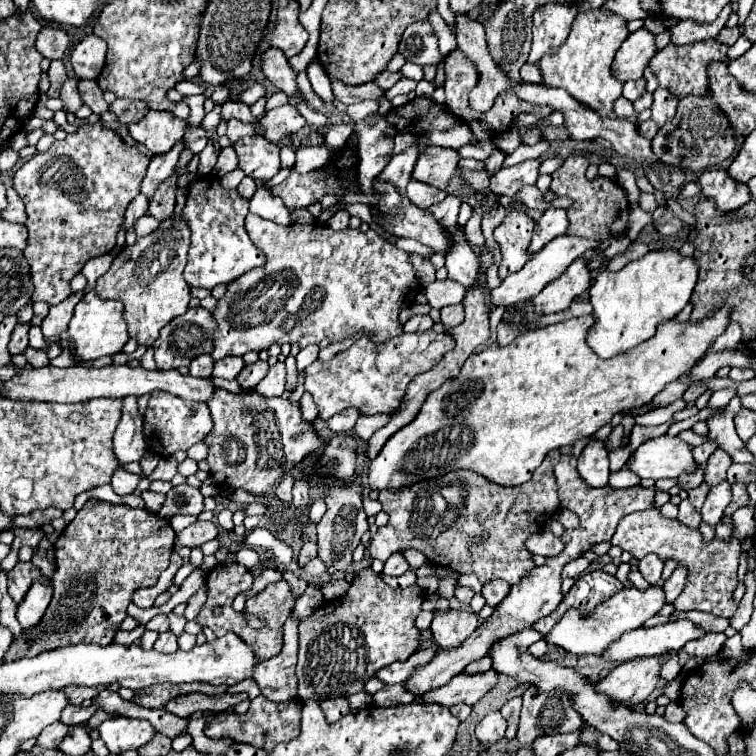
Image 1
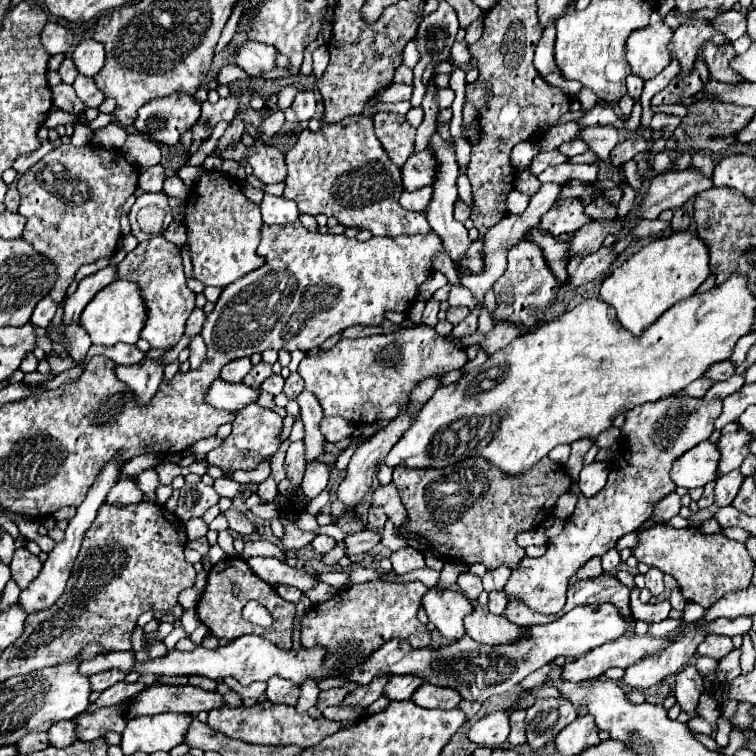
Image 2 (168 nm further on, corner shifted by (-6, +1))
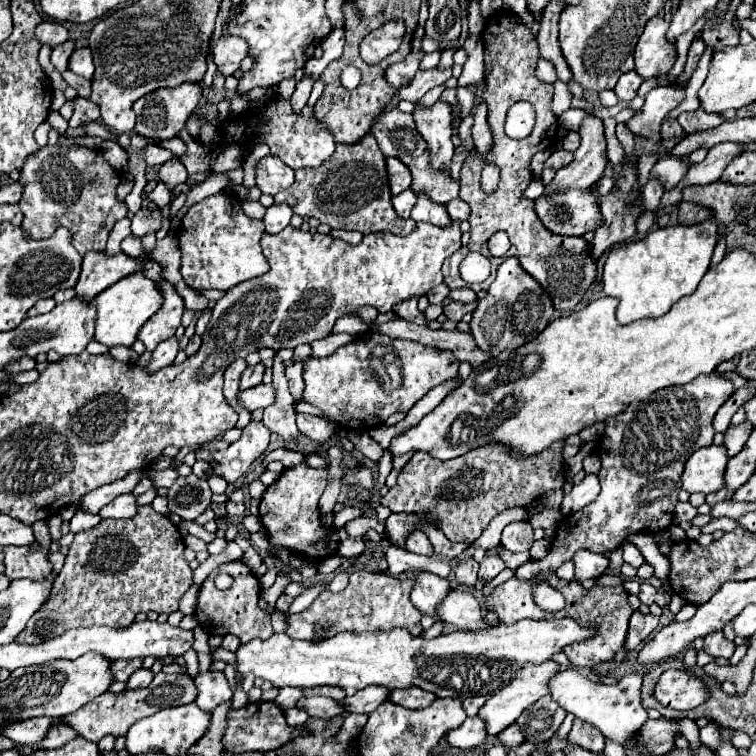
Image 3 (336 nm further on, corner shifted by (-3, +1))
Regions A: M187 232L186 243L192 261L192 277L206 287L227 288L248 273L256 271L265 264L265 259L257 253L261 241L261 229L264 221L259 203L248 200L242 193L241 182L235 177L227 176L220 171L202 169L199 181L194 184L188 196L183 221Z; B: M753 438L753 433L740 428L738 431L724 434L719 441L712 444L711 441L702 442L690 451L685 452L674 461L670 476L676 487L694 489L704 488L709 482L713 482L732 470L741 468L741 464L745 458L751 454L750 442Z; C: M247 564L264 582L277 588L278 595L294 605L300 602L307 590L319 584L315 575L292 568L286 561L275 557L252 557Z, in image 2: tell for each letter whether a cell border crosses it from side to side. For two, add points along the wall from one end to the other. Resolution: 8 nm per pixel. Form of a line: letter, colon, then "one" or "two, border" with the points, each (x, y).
A: one
B: two, border (717, 443), (720, 455), (716, 472), (718, 477)
C: two, border (276, 587), (281, 584), (293, 585), (304, 593)

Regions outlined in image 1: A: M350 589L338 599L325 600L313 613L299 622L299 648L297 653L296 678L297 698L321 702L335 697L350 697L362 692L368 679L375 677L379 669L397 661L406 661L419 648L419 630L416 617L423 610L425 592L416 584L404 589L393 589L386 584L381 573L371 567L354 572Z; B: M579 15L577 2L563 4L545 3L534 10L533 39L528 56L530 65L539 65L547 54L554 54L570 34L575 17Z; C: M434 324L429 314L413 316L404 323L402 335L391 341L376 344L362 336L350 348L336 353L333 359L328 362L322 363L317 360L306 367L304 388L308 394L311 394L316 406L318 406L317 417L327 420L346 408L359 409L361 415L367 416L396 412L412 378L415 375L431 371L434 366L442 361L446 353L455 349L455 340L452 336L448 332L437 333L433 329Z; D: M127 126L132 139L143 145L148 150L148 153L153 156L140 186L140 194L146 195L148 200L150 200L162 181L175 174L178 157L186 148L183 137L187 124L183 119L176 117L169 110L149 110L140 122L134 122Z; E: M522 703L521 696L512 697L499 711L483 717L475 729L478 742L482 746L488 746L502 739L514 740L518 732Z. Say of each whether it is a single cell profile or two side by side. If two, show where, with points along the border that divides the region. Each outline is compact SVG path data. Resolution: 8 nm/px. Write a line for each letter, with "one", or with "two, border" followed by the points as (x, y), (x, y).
A: one
B: one
C: two, border (432, 328), (417, 331), (403, 332)
D: two, border (183, 141), (178, 141), (166, 152), (153, 156)
E: two, border (499, 711), (506, 721), (504, 738)

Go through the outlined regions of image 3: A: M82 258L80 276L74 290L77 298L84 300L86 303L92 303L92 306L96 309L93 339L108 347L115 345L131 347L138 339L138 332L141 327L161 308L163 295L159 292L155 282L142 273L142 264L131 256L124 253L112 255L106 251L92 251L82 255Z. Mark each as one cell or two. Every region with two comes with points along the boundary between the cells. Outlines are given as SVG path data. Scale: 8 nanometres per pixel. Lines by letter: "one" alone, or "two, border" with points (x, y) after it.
A: two, border (141, 271), (129, 273), (119, 279), (101, 291), (92, 302)

